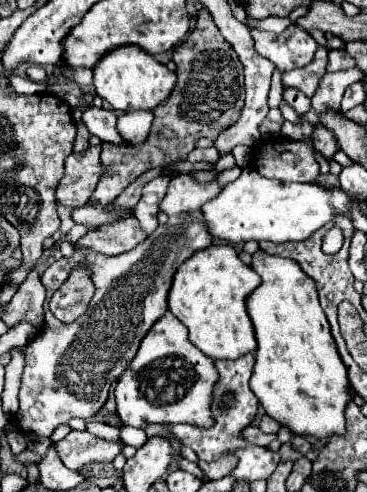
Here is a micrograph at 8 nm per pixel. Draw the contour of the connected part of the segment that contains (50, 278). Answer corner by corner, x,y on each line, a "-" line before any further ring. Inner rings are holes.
190,174
174,176
168,184
168,192
160,204
160,210
168,214
168,224
160,226
158,234
150,234
142,244
138,244
134,250
120,254
120,256
102,256
96,250
86,248
75,249
71,259
62,257
53,262
42,274
41,282
46,288
44,309
44,328
34,336
32,342
26,344
26,366
22,374
22,386
20,386
20,408
16,412
16,426
20,432
36,434
42,438
52,436
54,428
60,424
68,424
72,418
88,420
98,414
98,410
104,406
108,398
110,384
116,382
126,370
126,366
132,362
142,336
150,330
150,326
162,318
162,314
168,310
168,290
172,286
172,278
178,270
178,266
188,260
194,252
200,252
212,244
212,238
202,222
202,204
212,200
220,194
220,186
216,180
208,182
206,186
198,184
-
86,261
88,270
91,270
92,282
94,282
94,296
88,304
88,310
74,320
72,324
62,324
56,320
50,311
49,302
54,292
68,279
71,271
80,263

